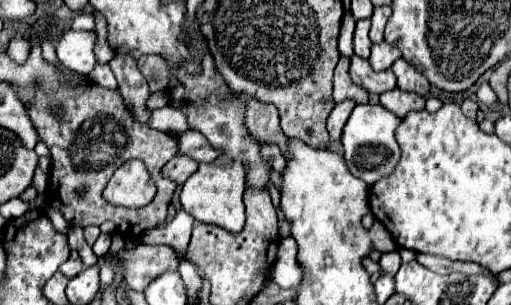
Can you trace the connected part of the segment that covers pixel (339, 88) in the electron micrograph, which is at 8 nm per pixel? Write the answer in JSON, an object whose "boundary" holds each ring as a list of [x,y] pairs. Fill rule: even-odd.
{"boundary":[[[342,56],[338,66],[336,66],[336,72],[334,72],[334,102],[342,102],[342,100],[352,98],[358,104],[366,104],[368,92],[362,86],[352,82],[348,68],[350,68],[350,58]]]}

